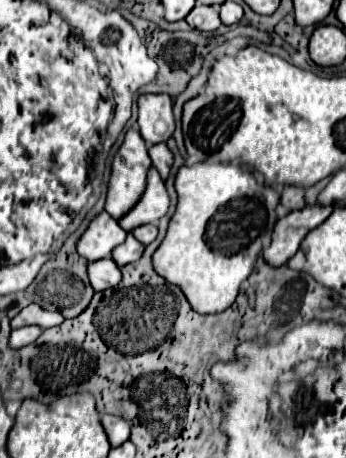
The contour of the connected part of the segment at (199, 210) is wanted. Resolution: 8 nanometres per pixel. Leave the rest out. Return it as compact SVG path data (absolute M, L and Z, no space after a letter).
M185 161L176 173L174 187L178 193L178 205L162 243L152 255L154 271L168 283L180 287L194 311L202 315L222 313L234 303L242 281L252 273L256 255L270 243L270 231L276 223L278 193L266 185L258 185L248 167L228 163L214 165L204 161L194 165L186 165Z

